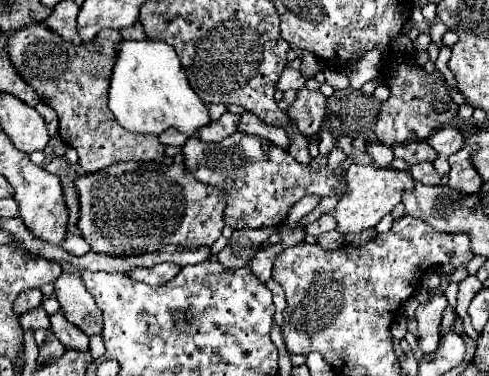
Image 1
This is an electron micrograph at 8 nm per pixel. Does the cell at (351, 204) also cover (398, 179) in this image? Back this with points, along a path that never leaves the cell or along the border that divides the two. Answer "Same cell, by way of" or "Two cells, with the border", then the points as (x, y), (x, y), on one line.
Same cell, by way of (372, 200)

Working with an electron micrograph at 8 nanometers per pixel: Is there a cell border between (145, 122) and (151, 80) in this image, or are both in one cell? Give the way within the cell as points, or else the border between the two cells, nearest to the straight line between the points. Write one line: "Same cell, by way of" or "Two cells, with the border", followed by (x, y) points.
Same cell, by way of (147, 102)

